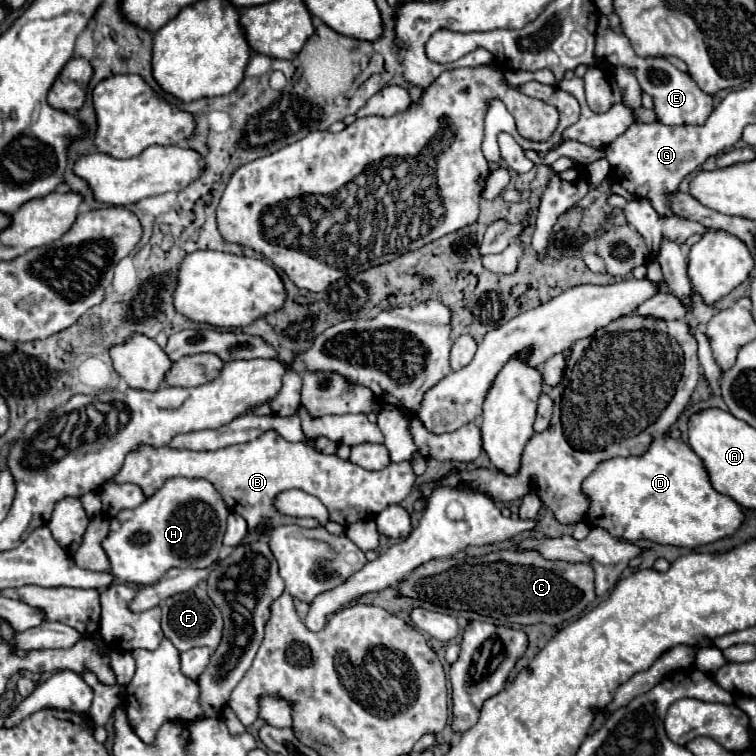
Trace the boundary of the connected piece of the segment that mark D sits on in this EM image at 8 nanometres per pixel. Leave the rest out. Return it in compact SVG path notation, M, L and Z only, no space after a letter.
M670 437L652 441L642 457L602 461L582 483L582 491L590 497L586 523L590 527L602 527L612 537L628 543L652 541L696 549L732 537L744 523L740 505L712 489L708 471L690 445Z

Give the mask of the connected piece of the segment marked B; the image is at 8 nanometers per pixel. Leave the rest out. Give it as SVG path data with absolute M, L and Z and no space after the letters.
M268 431L256 441L230 445L218 451L180 451L168 445L138 445L138 449L126 455L122 469L108 483L134 483L144 491L146 497L150 497L170 477L210 481L222 495L226 507L242 515L250 527L260 525L264 517L272 517L272 529L288 523L296 523L300 527L318 527L316 519L282 515L274 505L276 495L282 491L302 489L308 495L318 497L328 509L330 519L346 527L354 521L374 519L384 507L404 501L416 479L410 465L390 463L382 471L368 471L352 465L350 461L342 461L336 455L316 453L310 443L290 443L278 433Z

